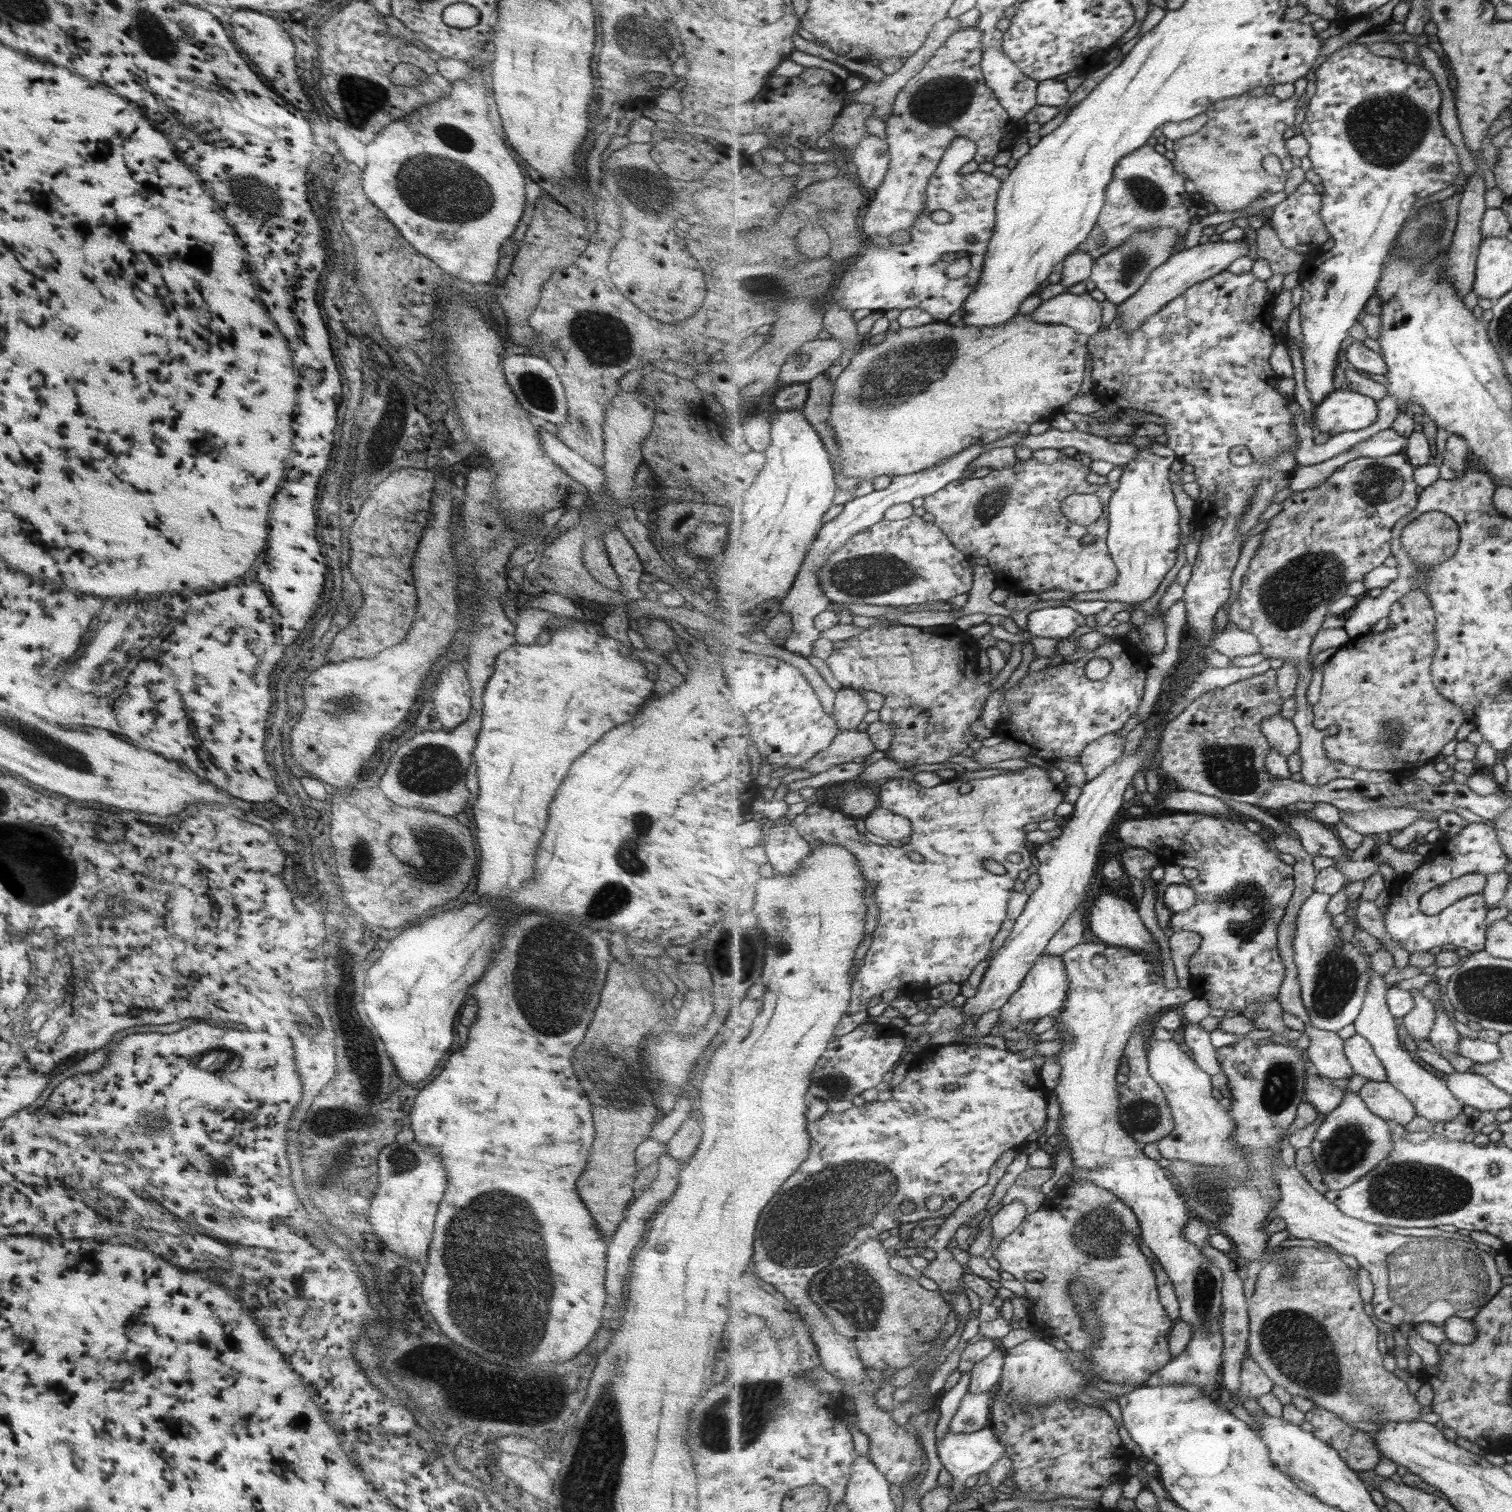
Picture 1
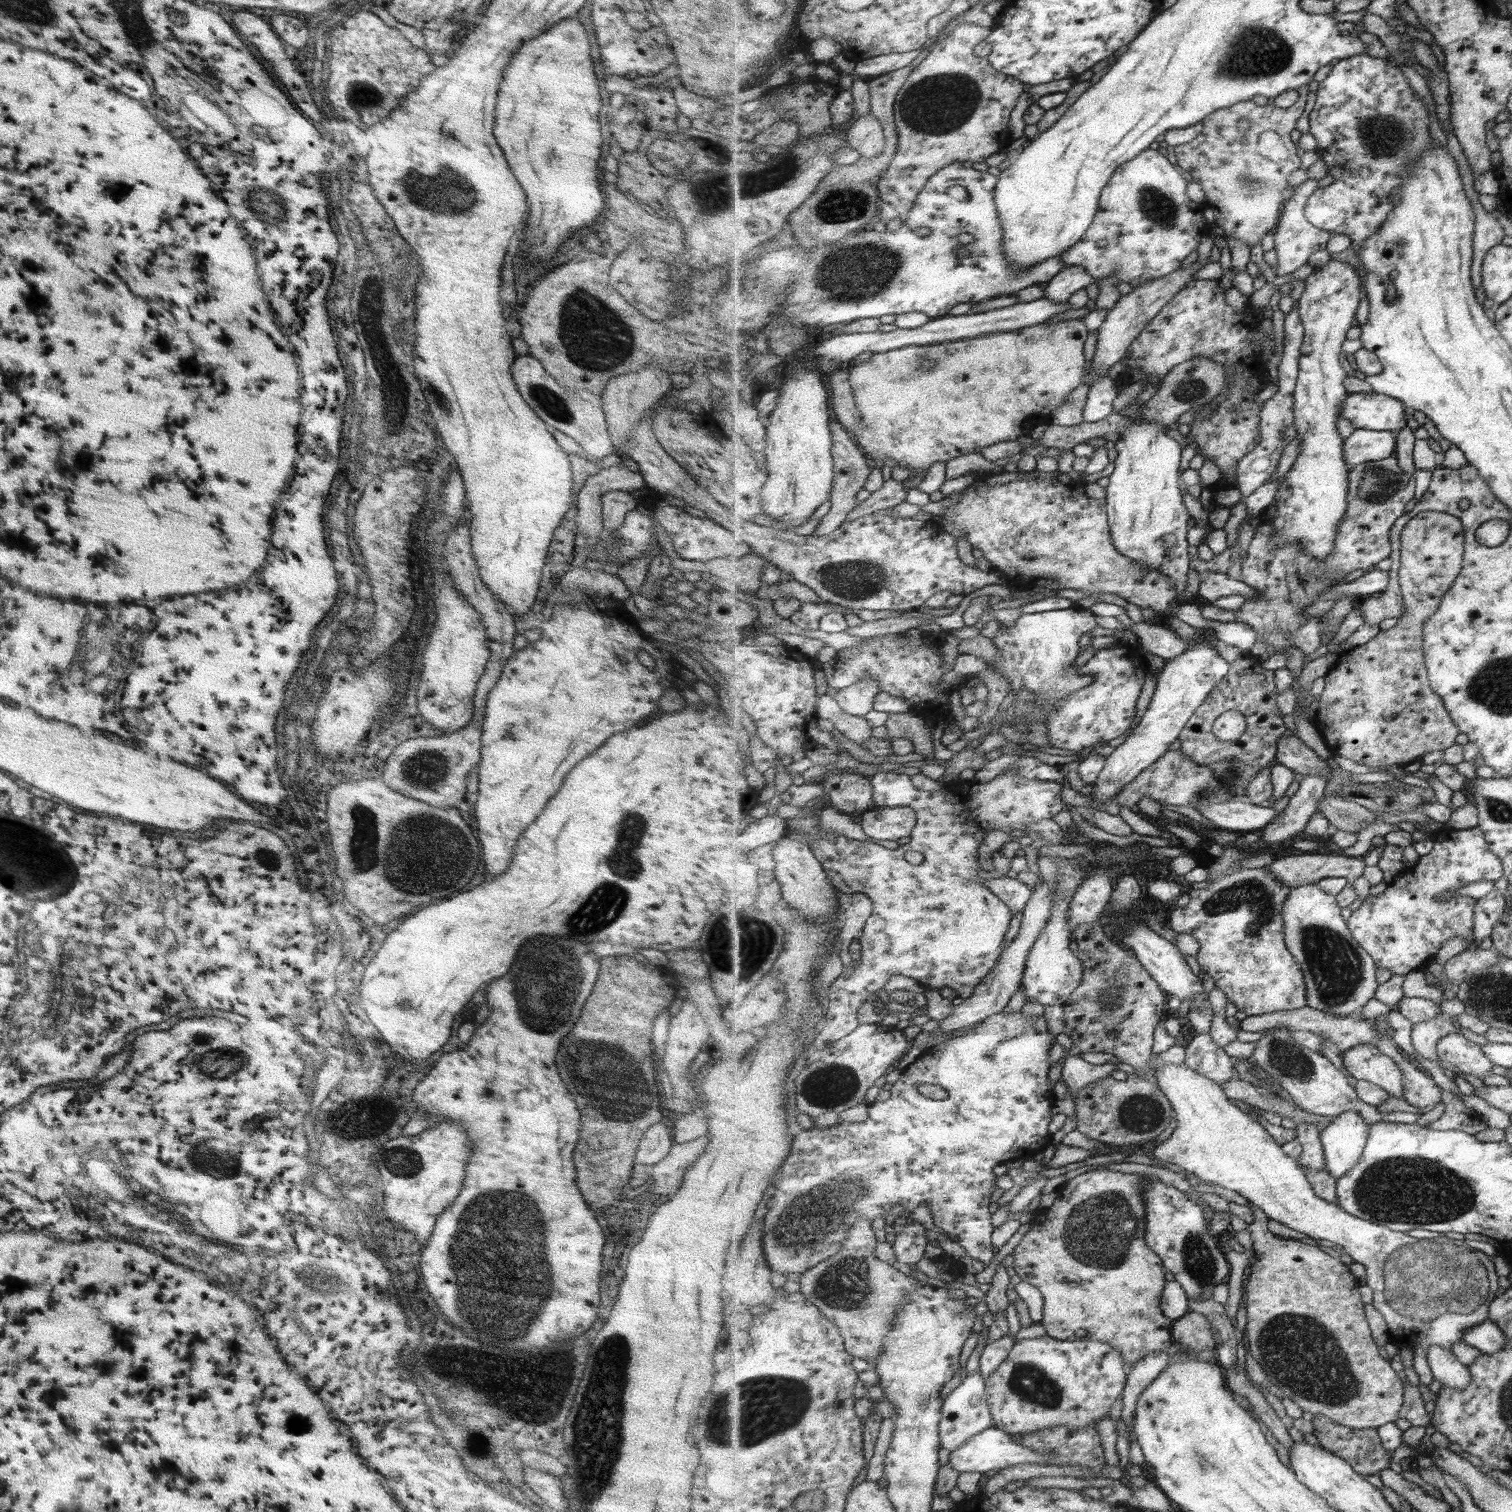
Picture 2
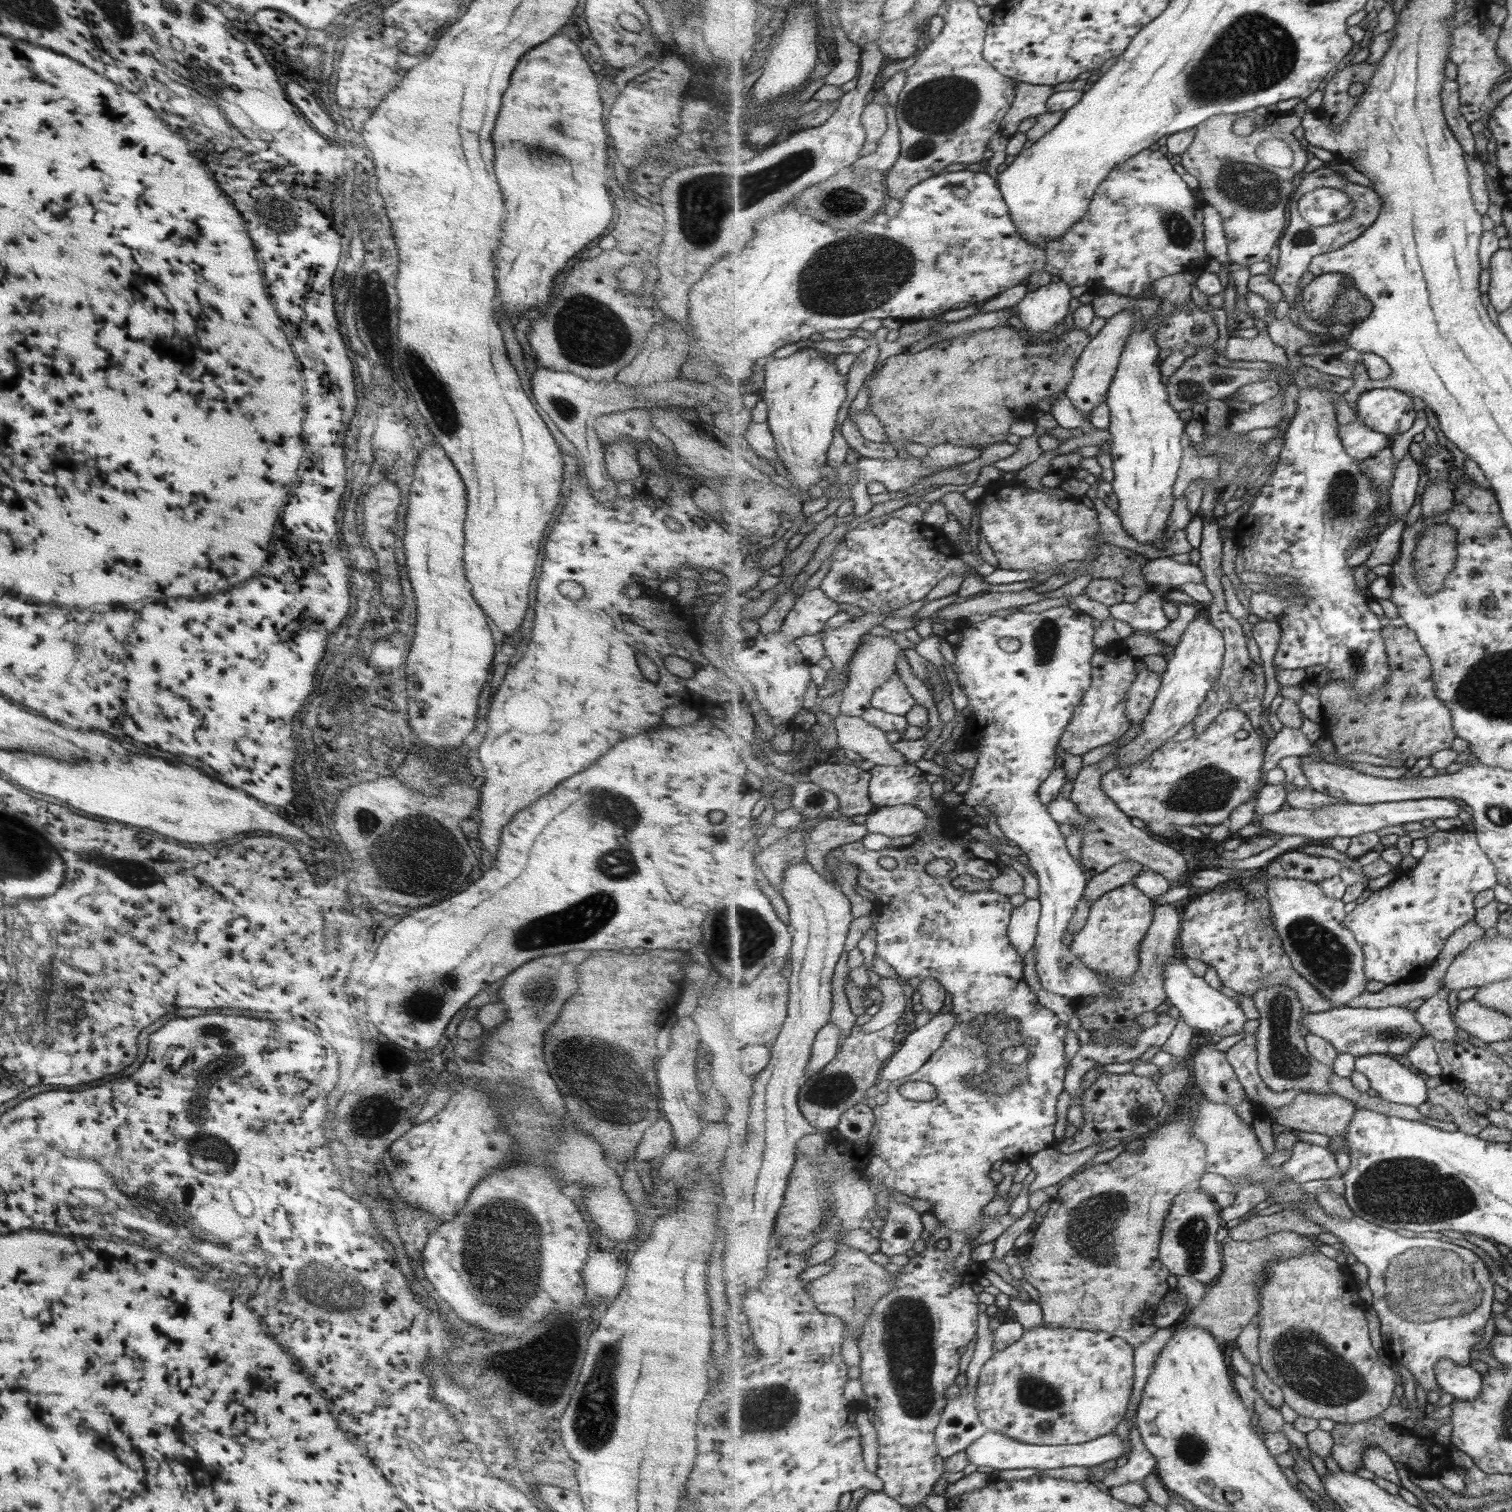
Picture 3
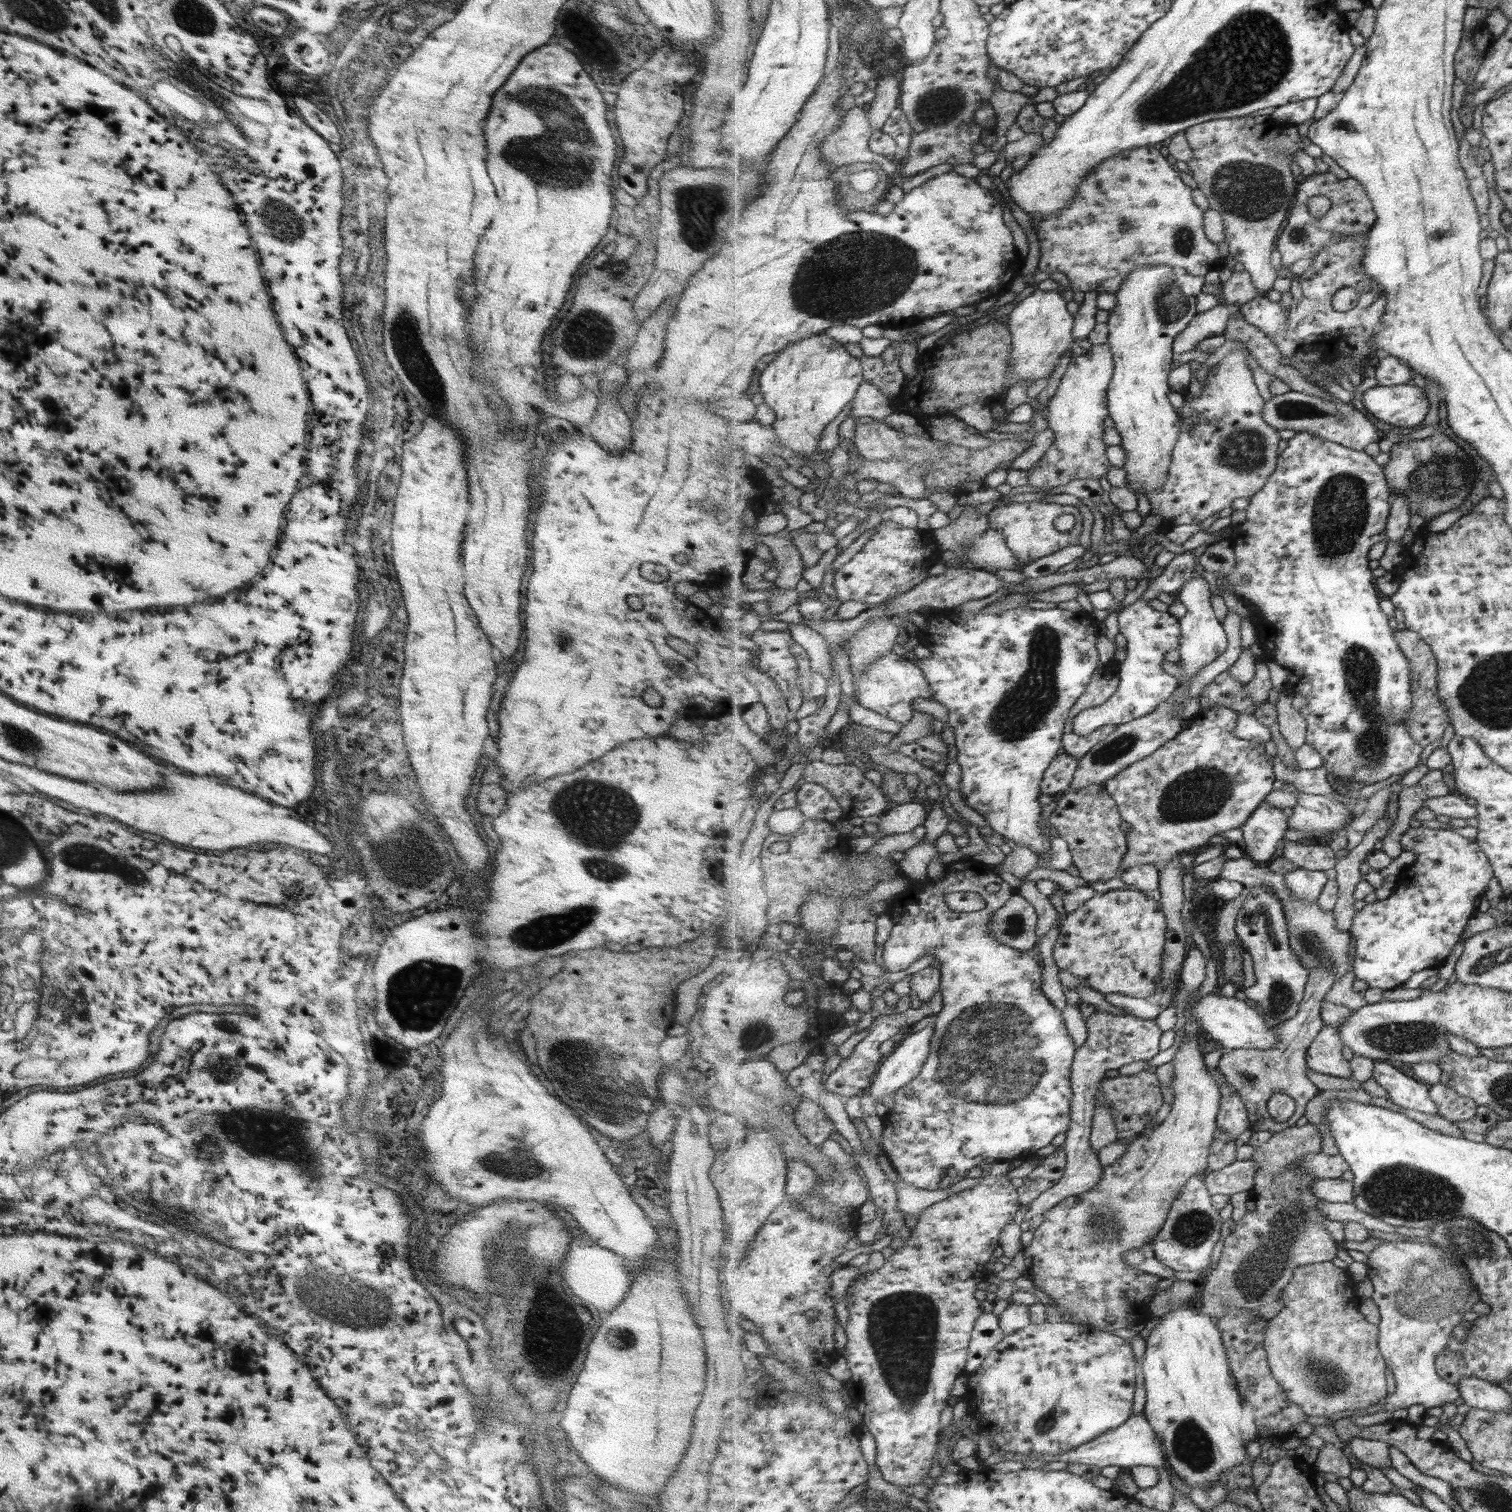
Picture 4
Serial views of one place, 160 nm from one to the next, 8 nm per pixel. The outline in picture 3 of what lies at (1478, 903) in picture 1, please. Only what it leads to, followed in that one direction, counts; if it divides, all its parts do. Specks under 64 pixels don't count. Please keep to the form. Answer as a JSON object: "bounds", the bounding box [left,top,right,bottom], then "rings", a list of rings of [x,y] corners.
{"bounds":[1343,827,1499,985],"rings":[[[1465,827],[1453,829],[1451,831],[1443,832],[1443,830],[1436,831],[1425,837],[1428,844],[1427,852],[1418,860],[1416,867],[1409,869],[1399,875],[1399,878],[1391,884],[1387,884],[1385,888],[1372,892],[1368,898],[1360,904],[1355,906],[1353,912],[1347,913],[1347,918],[1343,920],[1343,924],[1353,931],[1355,940],[1363,945],[1363,950],[1366,953],[1366,975],[1372,980],[1385,982],[1386,985],[1399,984],[1403,982],[1412,982],[1416,977],[1419,978],[1424,972],[1431,968],[1431,965],[1437,960],[1439,954],[1443,950],[1445,941],[1460,928],[1475,920],[1478,908],[1475,906],[1475,898],[1480,892],[1492,889],[1495,884],[1499,884],[1498,868],[1491,857],[1483,850],[1482,845],[1479,844],[1477,833],[1469,832]]]}

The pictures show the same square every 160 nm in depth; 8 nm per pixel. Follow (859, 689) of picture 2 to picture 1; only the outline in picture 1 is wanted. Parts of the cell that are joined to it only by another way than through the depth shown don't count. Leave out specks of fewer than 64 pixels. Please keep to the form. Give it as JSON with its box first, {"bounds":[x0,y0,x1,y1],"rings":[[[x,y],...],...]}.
{"bounds":[832,688,870,730],"rings":[[[842,688],[836,693],[832,716],[838,722],[840,730],[855,730],[866,719],[870,711],[867,699],[861,692]]]}

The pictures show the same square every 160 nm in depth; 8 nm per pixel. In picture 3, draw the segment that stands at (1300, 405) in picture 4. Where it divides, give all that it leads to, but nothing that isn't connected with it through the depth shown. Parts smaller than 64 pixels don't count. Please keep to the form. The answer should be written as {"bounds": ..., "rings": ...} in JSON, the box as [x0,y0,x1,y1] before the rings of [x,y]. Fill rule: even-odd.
{"bounds":[1227,381,1392,461],"rings":[[[1288,381],[1282,395],[1278,394],[1267,402],[1253,405],[1252,411],[1233,413],[1227,427],[1233,432],[1251,432],[1257,428],[1273,428],[1283,418],[1288,418],[1288,422],[1291,422],[1298,407],[1299,395],[1299,386]],[[1360,420],[1340,424],[1338,429],[1343,444],[1346,445],[1346,451],[1355,460],[1362,461],[1371,458],[1392,445],[1392,436],[1375,432]]]}

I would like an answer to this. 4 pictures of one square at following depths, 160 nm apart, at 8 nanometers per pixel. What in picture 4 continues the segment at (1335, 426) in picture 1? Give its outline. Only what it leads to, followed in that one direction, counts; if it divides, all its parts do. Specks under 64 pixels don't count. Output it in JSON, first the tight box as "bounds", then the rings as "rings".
{"bounds":[1363,382,1429,428],"rings":[[[1412,382],[1370,388],[1363,395],[1365,408],[1374,417],[1393,426],[1416,428],[1429,414],[1427,392]]]}

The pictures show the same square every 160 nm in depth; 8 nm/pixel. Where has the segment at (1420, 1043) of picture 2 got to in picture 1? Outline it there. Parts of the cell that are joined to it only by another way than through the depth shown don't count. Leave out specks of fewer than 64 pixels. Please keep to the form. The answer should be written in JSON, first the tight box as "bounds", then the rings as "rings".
{"bounds":[1403,989,1438,1041],"rings":[[[1412,989],[1412,995],[1415,1006],[1403,1019],[1404,1026],[1411,1037],[1416,1040],[1429,1041],[1438,1012],[1436,1012],[1435,1004],[1423,996],[1423,992]]]}

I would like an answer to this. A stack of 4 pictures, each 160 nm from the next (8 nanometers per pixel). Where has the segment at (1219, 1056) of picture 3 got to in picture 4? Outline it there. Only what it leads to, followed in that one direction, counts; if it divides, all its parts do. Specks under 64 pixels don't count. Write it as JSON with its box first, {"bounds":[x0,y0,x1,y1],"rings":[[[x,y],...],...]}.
{"bounds":[1208,1067,1250,1139],"rings":[[[1219,1067],[1208,1068],[1208,1071],[1217,1081],[1219,1089],[1223,1093],[1221,1108],[1218,1112],[1218,1128],[1236,1139],[1237,1136],[1241,1136],[1245,1130],[1250,1128],[1249,1109],[1243,1102],[1243,1098],[1237,1094],[1237,1090],[1227,1084]]]}

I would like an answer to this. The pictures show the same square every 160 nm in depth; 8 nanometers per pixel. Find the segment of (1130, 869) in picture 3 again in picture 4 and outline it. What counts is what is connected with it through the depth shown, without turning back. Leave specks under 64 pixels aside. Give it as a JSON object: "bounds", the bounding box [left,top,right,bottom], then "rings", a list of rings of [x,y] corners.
{"bounds":[1104,706,1276,872],"rings":[[[1226,706],[1202,710],[1175,738],[1104,784],[1116,800],[1128,829],[1129,846],[1120,872],[1140,864],[1169,862],[1179,854],[1209,844],[1211,837],[1220,832],[1241,829],[1274,791],[1276,776],[1266,748],[1259,741],[1243,739],[1235,734],[1239,717],[1240,712]]]}

